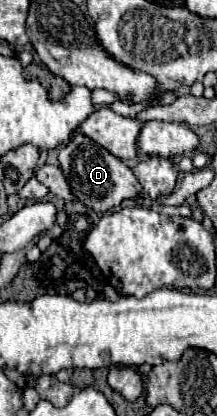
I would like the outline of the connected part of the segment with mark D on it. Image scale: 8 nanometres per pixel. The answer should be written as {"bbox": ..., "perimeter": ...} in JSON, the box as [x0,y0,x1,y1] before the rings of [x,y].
{"bbox":[59,131,143,211],"perimeter":[[[79,131],[73,133],[71,141],[61,149],[59,163],[61,163],[61,169],[63,169],[63,173],[65,173],[67,181],[69,181],[71,191],[75,193],[75,197],[81,203],[85,203],[87,207],[91,207],[93,211],[115,209],[123,201],[143,195],[143,187],[139,185],[133,169],[127,167],[115,155],[111,155],[105,147],[91,141],[87,135],[83,135]]]}

